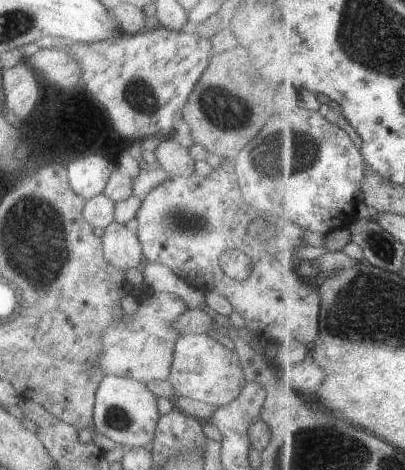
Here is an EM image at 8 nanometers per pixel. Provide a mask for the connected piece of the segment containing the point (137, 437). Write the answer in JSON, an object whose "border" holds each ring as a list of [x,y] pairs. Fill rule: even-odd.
{"border":[[[121,376],[103,377],[95,390],[92,415],[95,431],[127,449],[150,446],[160,417],[156,399],[148,384]]]}

